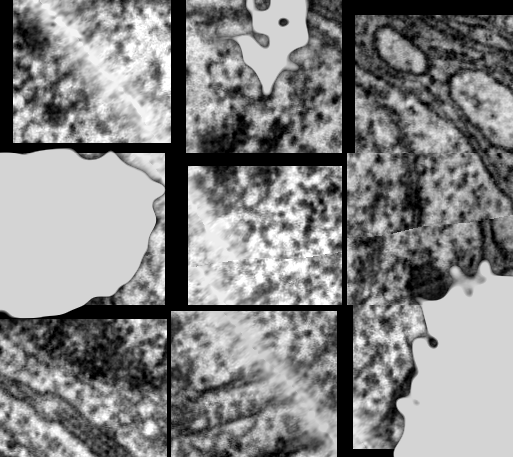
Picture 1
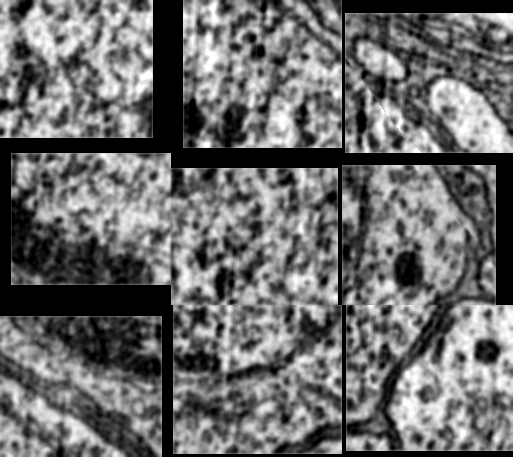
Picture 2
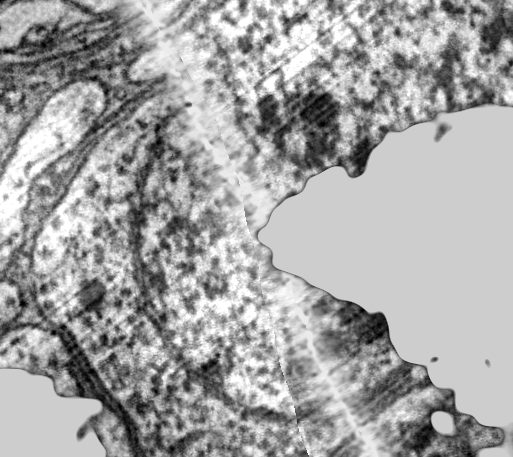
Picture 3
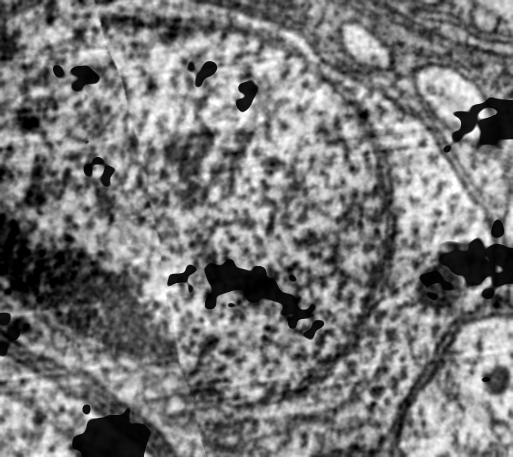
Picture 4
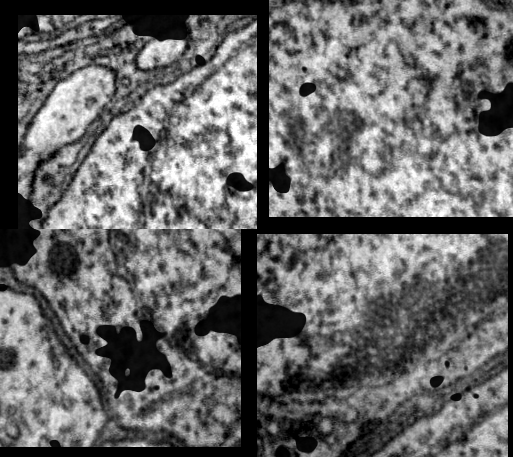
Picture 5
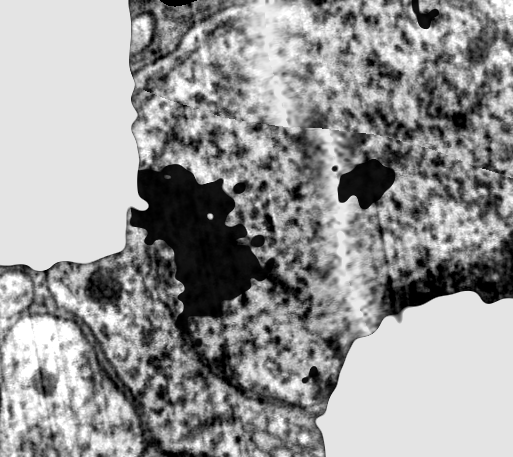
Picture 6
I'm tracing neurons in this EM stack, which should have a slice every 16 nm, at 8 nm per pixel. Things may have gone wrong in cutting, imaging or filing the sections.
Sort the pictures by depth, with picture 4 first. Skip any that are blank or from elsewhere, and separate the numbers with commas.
4, 1, 6, 5, 2, 3

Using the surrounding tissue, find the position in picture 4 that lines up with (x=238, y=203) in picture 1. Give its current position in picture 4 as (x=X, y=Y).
(x=201, y=200)

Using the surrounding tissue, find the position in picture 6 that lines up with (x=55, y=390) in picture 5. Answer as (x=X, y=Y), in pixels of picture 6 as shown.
(x=95, y=416)

